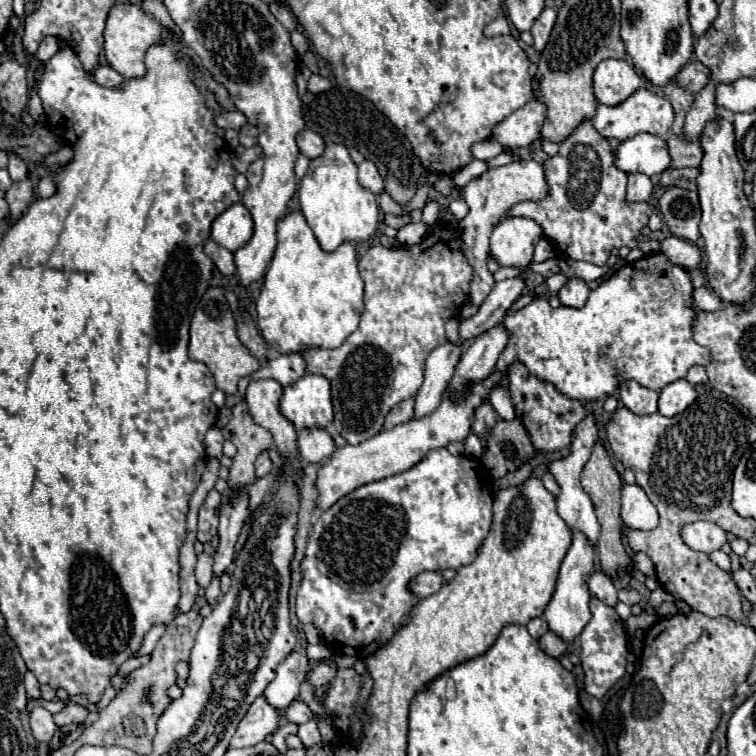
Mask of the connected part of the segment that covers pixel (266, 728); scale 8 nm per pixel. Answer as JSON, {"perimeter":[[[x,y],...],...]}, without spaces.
{"perimeter":[[[263,696],[255,698],[249,706],[245,718],[239,722],[235,736],[229,742],[229,748],[249,748],[273,734],[279,722],[279,712],[265,702]]]}

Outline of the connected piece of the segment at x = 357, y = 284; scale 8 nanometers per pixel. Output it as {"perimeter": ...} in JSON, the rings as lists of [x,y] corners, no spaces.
{"perimeter":[[[293,210],[277,222],[277,242],[257,298],[257,326],[265,342],[279,354],[315,346],[339,348],[357,330],[363,312],[363,278],[357,270],[355,244],[343,242],[337,250],[325,252],[301,210]]]}

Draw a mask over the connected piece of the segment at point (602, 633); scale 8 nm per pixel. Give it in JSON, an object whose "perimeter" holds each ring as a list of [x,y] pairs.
{"perimeter":[[[591,596],[589,608],[591,608],[591,620],[579,634],[579,648],[581,648],[579,658],[585,672],[585,690],[597,700],[601,700],[607,694],[607,690],[625,674],[627,638],[623,630],[623,620],[617,616],[615,608],[603,604],[595,596]]]}

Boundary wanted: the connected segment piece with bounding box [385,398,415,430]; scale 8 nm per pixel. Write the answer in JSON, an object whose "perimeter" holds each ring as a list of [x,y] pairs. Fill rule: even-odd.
{"perimeter":[[[407,398],[403,402],[399,402],[399,406],[393,406],[385,418],[385,430],[391,430],[397,424],[409,422],[413,418],[413,398]]]}

